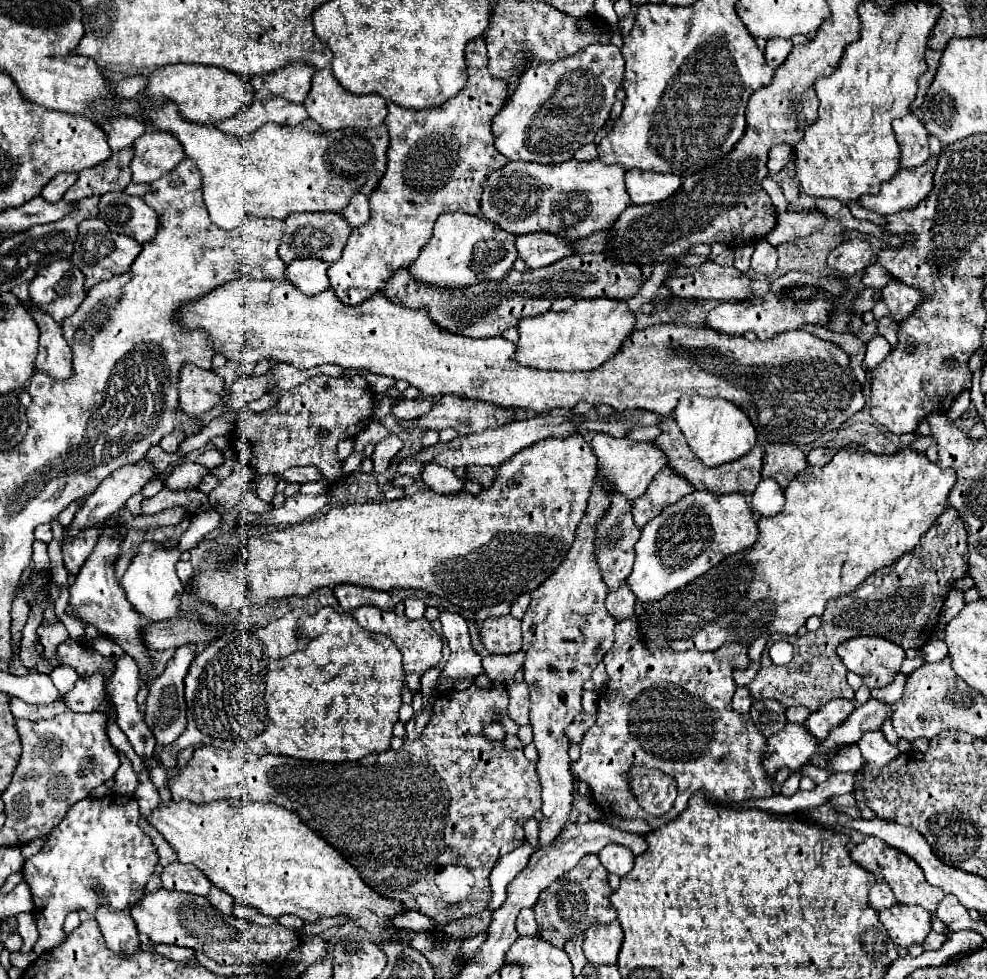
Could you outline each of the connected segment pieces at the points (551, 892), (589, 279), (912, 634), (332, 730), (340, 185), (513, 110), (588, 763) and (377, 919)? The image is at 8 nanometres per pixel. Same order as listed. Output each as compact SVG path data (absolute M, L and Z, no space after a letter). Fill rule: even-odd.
M587 855L577 867L561 875L557 883L551 883L545 893L541 893L535 909L535 919L539 923L539 933L547 943L563 947L573 935L585 933L595 923L615 921L615 909L609 903L611 887L607 883L607 869L601 865L597 855Z
M607 253L599 255L571 255L569 259L561 259L553 265L541 269L515 271L511 269L501 281L477 283L471 287L431 287L417 283L409 269L399 269L391 275L391 279L383 285L383 295L387 295L393 303L409 307L409 309L425 309L429 317L445 331L485 339L499 337L505 329L517 327L523 317L541 315L551 309L551 303L559 297L575 297L575 299L627 299L639 291L643 285L643 277L637 265L623 263L613 259Z
M949 507L921 537L919 545L913 551L899 557L891 567L879 569L849 595L831 599L825 607L825 613L821 615L821 627L815 631L815 635L769 635L761 657L761 669L749 683L751 695L759 701L775 699L785 707L805 705L811 711L817 711L831 699L853 699L855 691L847 685L847 668L835 653L837 645L857 635L879 635L897 643L903 649L923 647L931 639L931 629L935 629L939 621L941 607L951 589L951 581L965 577L965 567L969 559L967 553L967 531L957 517L957 511ZM777 639L789 641L795 649L795 659L789 665L777 667L769 657L769 647ZM803 663L809 663L807 673L801 673Z
M323 607L317 613L309 615L301 609L291 609L281 619L269 623L267 627L259 627L255 631L231 631L221 635L219 639L211 641L203 651L195 655L191 661L191 667L185 675L185 701L187 701L187 727L185 731L175 739L177 749L185 749L189 745L213 745L223 749L251 749L253 753L277 753L277 755L289 755L295 759L307 759L307 761L331 761L331 763L343 763L343 761L357 761L369 753L383 753L389 749L389 741L393 737L393 725L397 723L401 701L401 689L403 689L403 665L401 665L401 651L397 645L381 635L381 633L369 633L363 627L357 627L357 621L351 619L349 613Z
M171 103L163 105L159 111L153 111L151 123L153 123L155 129L173 133L173 135L181 141L181 145L183 145L183 149L185 149L185 155L187 155L189 159L193 159L193 161L197 163L197 167L201 169L201 173L203 173L203 197L205 197L205 205L207 205L207 211L209 211L209 219L211 219L215 225L219 225L221 229L233 229L233 227L237 227L245 215L273 217L273 219L283 221L289 213L303 213L303 211L333 211L333 213L341 213L341 211L349 205L349 201L351 201L351 197L353 197L355 193L371 195L371 193L375 191L375 187L379 185L381 177L385 175L385 167L387 167L389 131L387 131L385 125L375 127L375 129L337 129L337 131L327 133L327 131L323 131L321 127L317 127L317 123L313 123L311 119L307 119L305 123L299 123L297 127L277 127L275 123L267 123L265 127L259 127L259 129L257 129L251 137L247 137L247 139L233 139L231 135L221 135L215 127L193 125L193 123L189 123L189 121L185 121L185 119L179 119L177 107L171 105Z
M589 45L579 53L559 59L555 63L535 63L523 73L519 87L511 101L495 115L493 135L495 147L509 161L533 161L533 163L561 163L573 159L573 153L593 143L595 133L605 125L609 117L609 107L615 103L615 91L621 87L625 71L625 61L621 59L619 47L615 45Z
M631 619L619 621L615 627L615 643L605 655L609 685L601 693L599 699L599 713L597 723L585 733L585 739L581 741L581 757L577 763L571 765L571 769L579 775L581 781L589 783L593 791L593 799L599 805L599 809L605 815L619 815L619 817L641 817L649 823L651 829L659 829L665 823L671 823L681 811L685 811L689 799L693 793L705 795L705 799L711 801L727 801L727 803L739 803L745 799L765 799L771 797L771 783L761 775L761 747L765 747L765 737L757 731L749 715L737 715L731 709L731 697L735 693L733 683L733 669L745 669L749 665L747 647L741 643L729 643L721 647L721 651L657 651L649 653L641 643L637 643L637 623ZM711 747L719 747L719 753L711 753ZM677 749L683 749L679 755ZM633 763L641 763L645 767L657 767L671 775L677 783L677 799L673 803L673 809L663 815L645 815L641 811L641 805L637 805L637 799L629 795L629 785L625 783L629 767Z
M187 799L159 803L147 817L149 825L161 831L163 839L177 851L179 863L195 865L215 887L229 893L235 903L245 903L269 917L297 915L303 921L317 921L323 917L347 915L361 929L371 935L397 939L397 929L389 925L389 917L401 913L401 903L385 899L371 891L357 875L357 871L335 851L325 839L321 839L311 827L307 827L293 811L275 803L253 803L247 799L219 799L211 803L191 803Z

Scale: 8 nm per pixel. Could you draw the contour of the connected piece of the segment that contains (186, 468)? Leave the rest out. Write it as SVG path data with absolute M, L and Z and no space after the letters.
M179 463L175 467L175 471L167 477L165 487L173 489L173 491L181 491L181 489L195 489L199 485L199 481L211 473L207 467L199 465L199 463Z

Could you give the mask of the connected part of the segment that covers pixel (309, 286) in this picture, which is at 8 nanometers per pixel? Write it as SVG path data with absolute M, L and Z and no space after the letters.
M297 259L287 267L287 275L299 291L305 291L305 295L315 295L329 287L327 267L329 263L321 259Z

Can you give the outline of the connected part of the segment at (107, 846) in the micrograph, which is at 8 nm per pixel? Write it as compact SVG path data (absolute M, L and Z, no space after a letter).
M107 793L105 797L93 799L81 799L81 803L75 803L65 819L53 827L53 831L45 837L45 843L39 853L29 857L23 865L23 881L29 885L31 895L33 895L33 915L37 919L37 929L39 929L39 941L35 943L33 951L37 955L61 945L65 940L63 923L65 917L71 911L87 911L91 909L91 915L99 921L99 927L103 931L103 937L107 945L117 951L117 953L131 953L139 949L139 939L137 939L137 927L131 919L131 909L137 901L141 901L145 885L149 877L155 871L157 865L157 847L153 845L151 837L139 827L139 807L137 799L129 795L117 795L117 793Z

